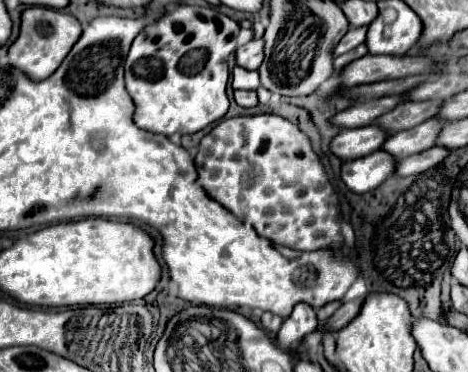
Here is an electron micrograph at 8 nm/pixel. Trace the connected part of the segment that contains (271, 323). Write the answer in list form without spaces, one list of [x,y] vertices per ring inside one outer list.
[[[262,313],[262,325],[268,329],[268,331],[272,331],[272,333],[276,333],[278,329],[280,329],[280,325],[282,325],[282,321],[284,319],[280,319],[278,315],[274,315],[274,313]]]

